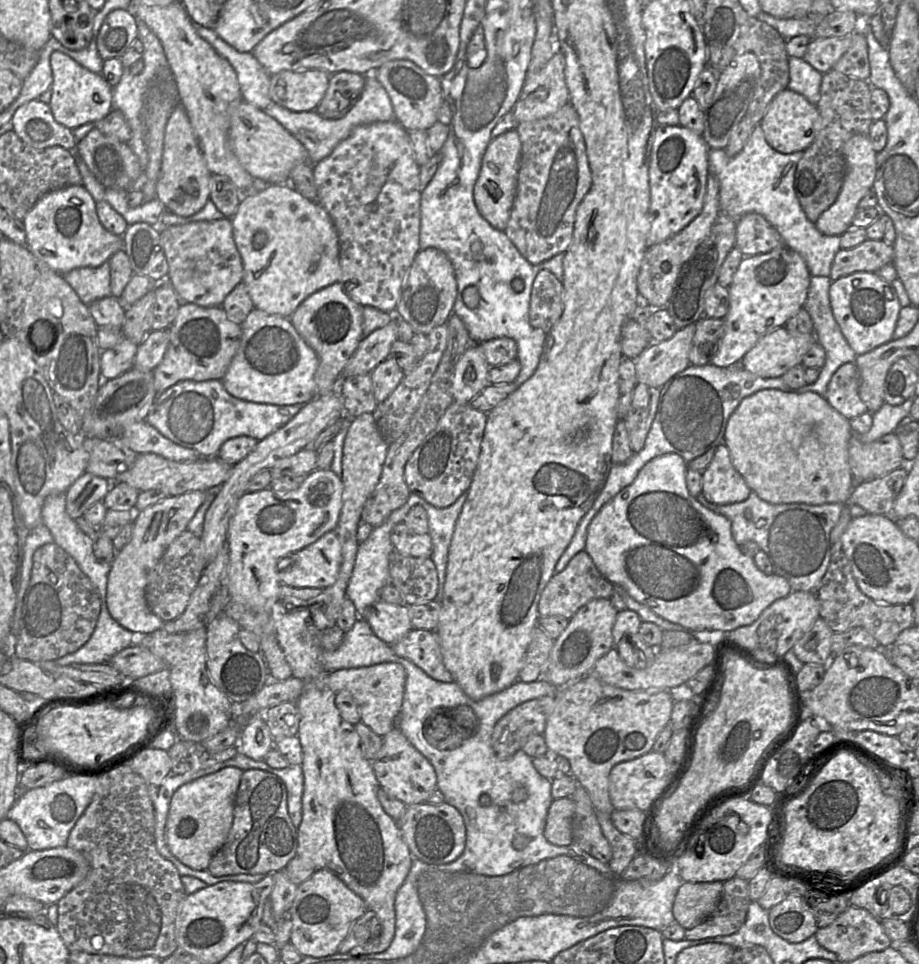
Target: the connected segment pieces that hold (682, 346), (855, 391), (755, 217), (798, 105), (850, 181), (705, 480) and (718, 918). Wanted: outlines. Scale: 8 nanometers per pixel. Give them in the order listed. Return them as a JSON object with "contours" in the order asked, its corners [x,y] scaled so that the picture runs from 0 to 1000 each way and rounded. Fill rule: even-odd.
{"contours":[[[[756,336],[739,341],[729,352],[709,355],[690,374],[693,397],[719,402],[751,378]]],[[[919,377],[911,383],[897,412],[923,436],[945,427],[935,411],[935,387],[930,377]]],[[[817,220],[801,231],[800,256],[814,267],[855,255],[848,241],[829,223]]],[[[855,91],[838,106],[827,130],[835,148],[845,158],[860,160],[875,157],[891,136],[891,115],[874,99]]],[[[945,140],[927,141],[917,152],[921,180],[910,209],[898,218],[886,231],[891,241],[899,245],[915,245],[924,239],[934,219],[936,207],[949,196],[953,183],[953,160]]],[[[785,460],[770,484],[764,490],[763,511],[770,521],[790,524],[812,519],[817,507],[795,480],[790,462]]],[[[801,909],[790,913],[780,942],[764,957],[748,964],[745,974],[762,975],[801,968],[812,955],[816,937],[815,913]]]]}

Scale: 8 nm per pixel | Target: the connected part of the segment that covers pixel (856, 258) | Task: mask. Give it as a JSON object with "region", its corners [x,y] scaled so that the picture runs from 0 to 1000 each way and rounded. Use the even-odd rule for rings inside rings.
{"region":[[[942,248],[929,257],[914,258],[910,262],[902,288],[906,293],[930,282],[953,283],[971,272],[973,274],[972,254],[962,249]]]}

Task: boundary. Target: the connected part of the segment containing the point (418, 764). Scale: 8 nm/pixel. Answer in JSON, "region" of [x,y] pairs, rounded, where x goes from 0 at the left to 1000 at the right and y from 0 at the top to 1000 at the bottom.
{"region":[[[429,753],[416,767],[416,775],[405,789],[413,816],[443,836],[462,833],[476,817],[476,805],[470,793],[444,769],[433,753]]]}

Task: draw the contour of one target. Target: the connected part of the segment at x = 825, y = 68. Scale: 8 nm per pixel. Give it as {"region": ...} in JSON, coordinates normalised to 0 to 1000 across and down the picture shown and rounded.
{"region":[[[928,34],[914,39],[885,38],[878,49],[874,61],[885,71],[898,77],[906,72],[909,65],[923,52],[927,44]]]}

